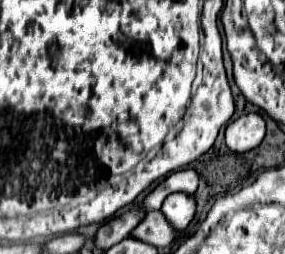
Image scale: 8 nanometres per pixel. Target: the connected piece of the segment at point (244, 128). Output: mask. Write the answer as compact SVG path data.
M247 113L231 121L225 129L225 143L235 153L255 149L265 137L265 119L259 113Z

